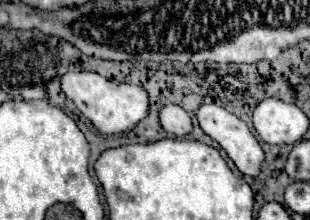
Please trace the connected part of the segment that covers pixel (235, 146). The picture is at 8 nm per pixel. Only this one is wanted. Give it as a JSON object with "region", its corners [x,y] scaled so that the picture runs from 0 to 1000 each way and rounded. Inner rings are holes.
{"region":[[[655,473],[629,509],[648,591],[681,618],[797,800],[823,800],[848,736],[848,682],[797,564],[700,473]]]}

